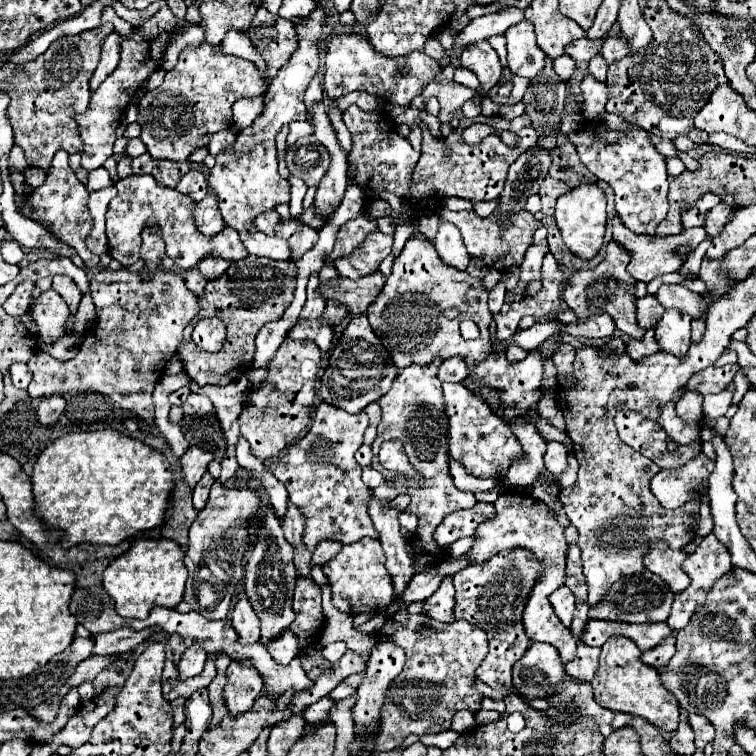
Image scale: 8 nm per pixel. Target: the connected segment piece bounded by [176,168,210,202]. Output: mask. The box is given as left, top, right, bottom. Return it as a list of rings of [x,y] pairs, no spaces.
[[[192,168],[176,186],[180,192],[186,192],[192,200],[200,202],[206,194],[208,194],[208,182],[206,182],[206,176],[202,172],[198,172],[196,168]]]

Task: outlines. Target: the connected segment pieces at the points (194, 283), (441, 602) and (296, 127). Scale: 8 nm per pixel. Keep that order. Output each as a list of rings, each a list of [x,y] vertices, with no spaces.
[[[192,268],[192,270],[186,270],[184,272],[184,280],[186,280],[186,286],[196,294],[196,296],[204,296],[204,286],[206,286],[206,278],[198,272],[198,268]]]
[[[444,576],[440,588],[424,602],[424,614],[438,622],[452,622],[454,608],[454,584],[452,576]]]
[[[294,121],[289,124],[289,134],[287,136],[287,150],[289,150],[298,138],[310,135],[313,129],[308,121]]]

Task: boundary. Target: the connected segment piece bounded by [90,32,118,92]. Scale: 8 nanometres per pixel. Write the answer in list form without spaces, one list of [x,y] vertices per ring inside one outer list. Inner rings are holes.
[[[112,32],[104,46],[102,46],[102,56],[100,56],[100,62],[98,62],[98,68],[94,70],[92,78],[90,78],[90,90],[94,92],[102,82],[104,78],[114,72],[114,68],[118,66],[118,32]]]

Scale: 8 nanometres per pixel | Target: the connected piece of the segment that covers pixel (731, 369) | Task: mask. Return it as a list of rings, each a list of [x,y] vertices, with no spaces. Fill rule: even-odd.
[[[726,364],[726,366],[722,366],[722,368],[710,366],[710,368],[694,374],[694,376],[688,380],[686,388],[698,390],[698,392],[702,392],[702,394],[720,392],[720,390],[724,390],[724,388],[732,382],[732,378],[734,378],[734,374],[736,374],[738,370],[740,370],[738,364]]]

